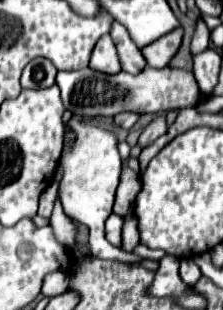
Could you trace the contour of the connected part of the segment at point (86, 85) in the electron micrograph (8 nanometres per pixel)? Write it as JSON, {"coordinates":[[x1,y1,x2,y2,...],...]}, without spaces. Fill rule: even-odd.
{"coordinates":[[91,68,77,72,59,72,57,86,61,90,61,100,67,110,75,116,117,116,125,110,135,112,169,112,175,108,191,108,201,102,199,86,195,78,187,70,177,68,145,68,141,74,131,76,127,72,119,72,115,76,95,72]]}

